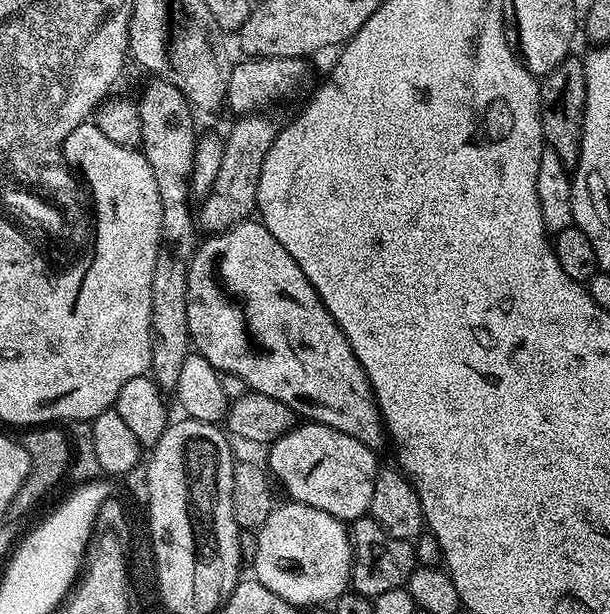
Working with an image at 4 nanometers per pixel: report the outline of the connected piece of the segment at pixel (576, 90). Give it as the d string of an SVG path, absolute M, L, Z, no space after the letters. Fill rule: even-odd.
M569 55L552 73L542 78L539 87L539 114L546 148L557 151L557 159L568 167L579 164L583 120L587 110L587 67L575 55Z

